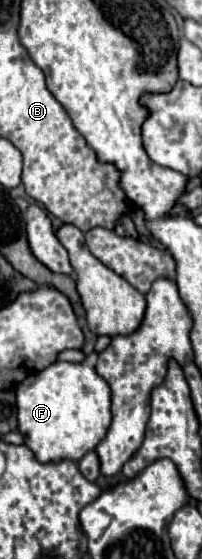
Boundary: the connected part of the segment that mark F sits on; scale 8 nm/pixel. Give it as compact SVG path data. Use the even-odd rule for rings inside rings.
M89 353L83 363L57 361L43 371L29 375L17 387L17 419L25 445L41 463L63 459L79 461L105 439L111 425L111 389L95 373L97 353ZM31 437L31 445L29 445Z

